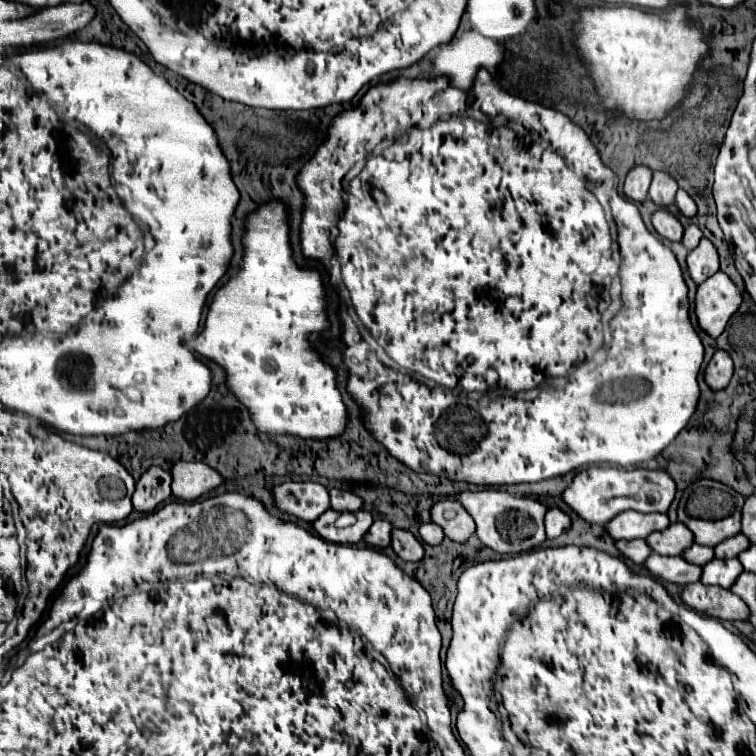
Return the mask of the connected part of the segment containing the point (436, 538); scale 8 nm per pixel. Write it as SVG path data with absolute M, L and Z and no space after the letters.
M437 523L421 525L421 529L419 529L419 537L421 537L423 543L429 543L429 545L441 545L441 541L445 539L443 529L441 529Z

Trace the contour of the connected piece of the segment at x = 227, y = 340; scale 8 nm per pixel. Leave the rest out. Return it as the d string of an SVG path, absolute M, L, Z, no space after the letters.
M273 201L259 207L247 223L243 237L245 255L241 269L229 279L215 295L209 305L203 333L193 341L199 355L213 359L227 369L227 385L237 399L249 407L249 413L261 433L271 435L299 435L303 439L327 439L343 433L345 429L345 405L339 391L335 389L335 373L325 365L309 343L309 333L327 329L327 317L323 313L323 283L315 269L303 269L293 263L289 247L289 225L287 213L281 203Z

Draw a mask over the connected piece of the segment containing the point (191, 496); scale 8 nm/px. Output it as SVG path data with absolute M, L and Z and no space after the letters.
M177 461L173 473L173 495L183 501L195 501L223 483L223 475L199 461Z

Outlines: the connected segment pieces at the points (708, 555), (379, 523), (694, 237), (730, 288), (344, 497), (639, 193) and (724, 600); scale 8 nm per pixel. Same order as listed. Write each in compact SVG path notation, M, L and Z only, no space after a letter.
M693 545L689 547L683 557L691 563L697 563L697 565L703 565L703 563L709 563L711 559L715 559L715 551L713 547L703 547L703 545Z
M377 519L367 531L365 541L375 547L387 547L391 543L391 531L393 531L393 525L387 519Z
M691 223L687 229L685 229L685 235L683 235L683 239L681 239L681 243L687 247L687 249L695 249L697 247L697 243L699 243L699 239L703 237L703 233L701 233L701 229L695 225L695 223Z
M717 271L711 275L711 279L699 285L695 297L695 313L701 329L705 329L711 337L719 337L729 319L739 311L741 301L741 291L727 273Z
M331 489L329 495L331 495L331 509L335 509L335 511L355 513L355 511L363 509L363 499L355 493L349 493L343 489Z
M635 165L627 179L625 179L625 185L623 185L623 193L633 199L633 201L645 201L647 197L647 191L649 191L649 185L651 185L651 169L645 167L645 165Z
M689 583L683 587L681 597L687 607L721 621L747 621L751 613L739 595L735 595L731 589L715 585Z

